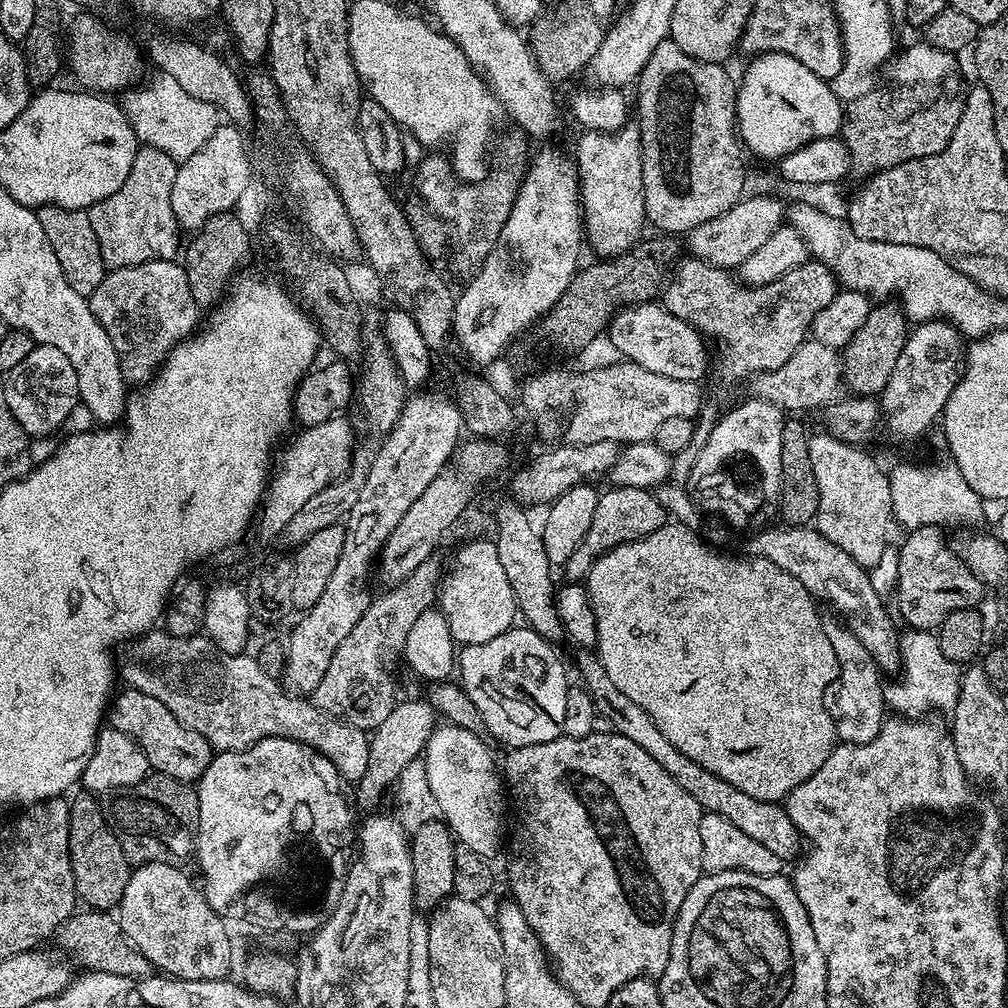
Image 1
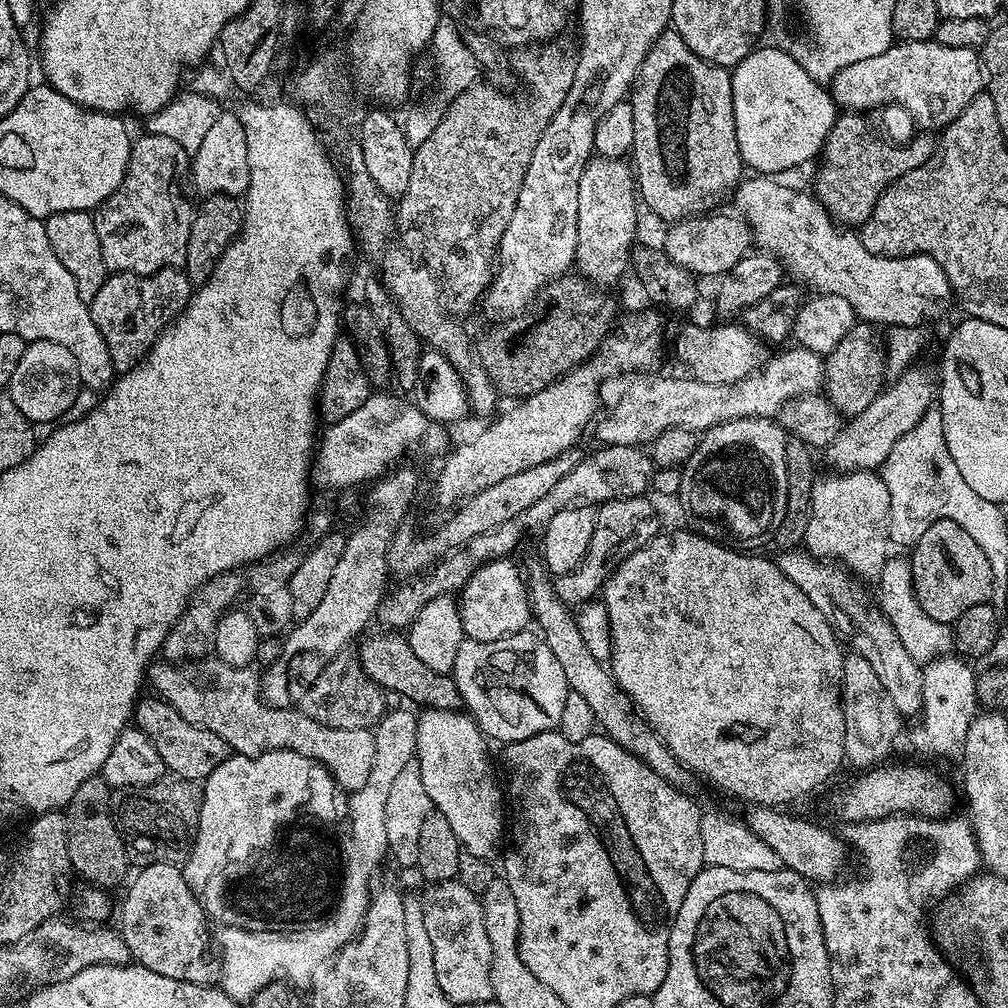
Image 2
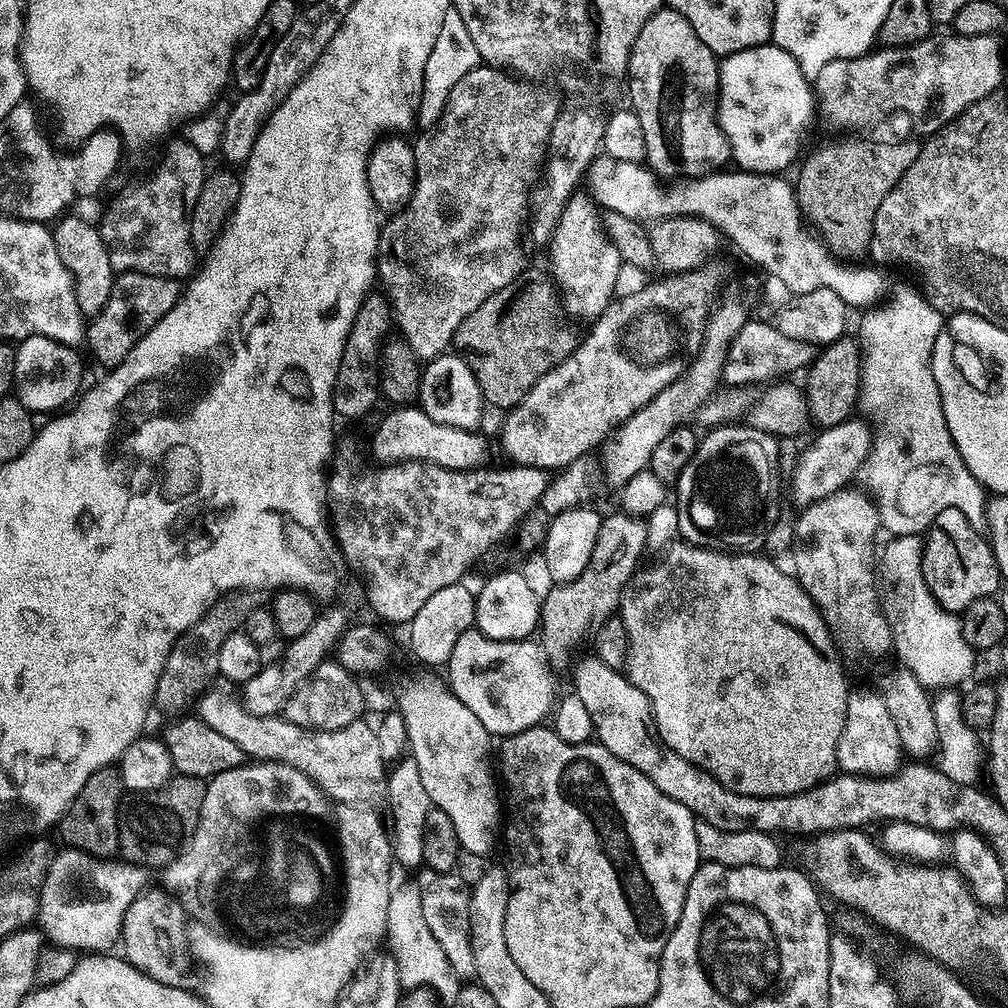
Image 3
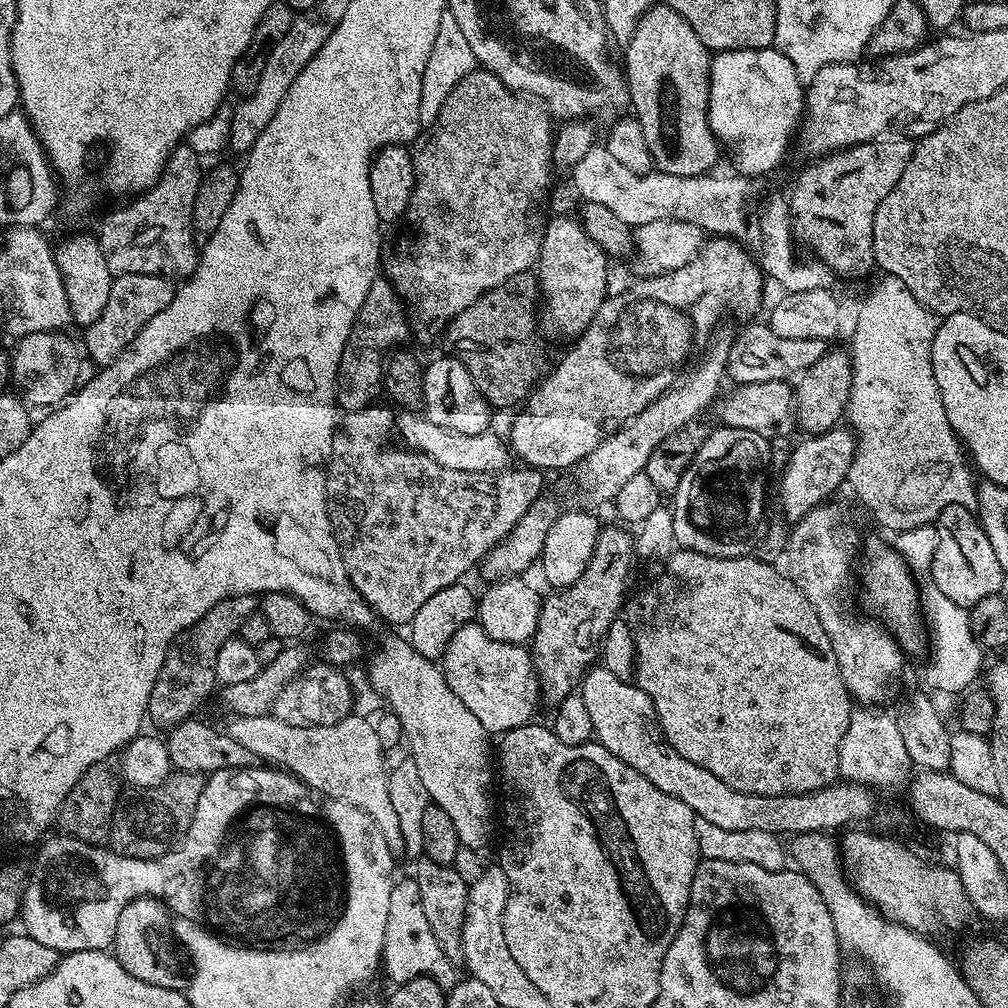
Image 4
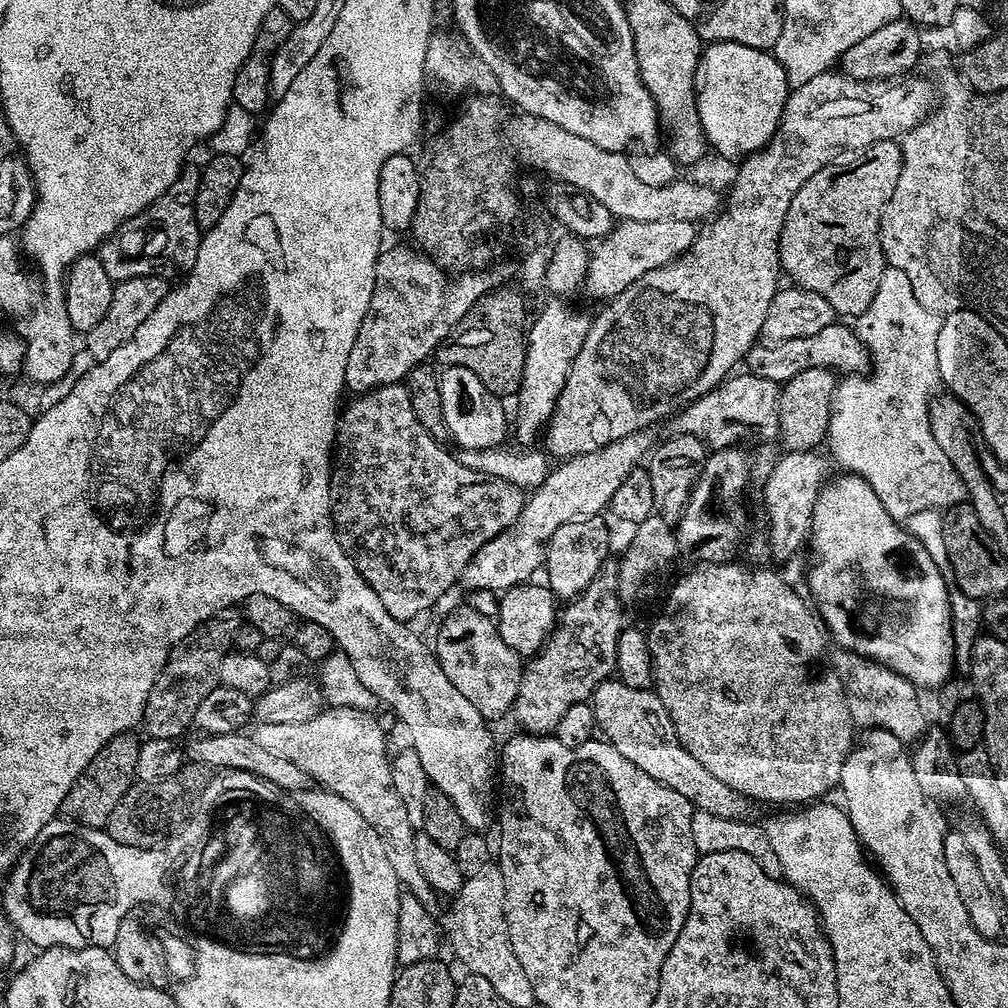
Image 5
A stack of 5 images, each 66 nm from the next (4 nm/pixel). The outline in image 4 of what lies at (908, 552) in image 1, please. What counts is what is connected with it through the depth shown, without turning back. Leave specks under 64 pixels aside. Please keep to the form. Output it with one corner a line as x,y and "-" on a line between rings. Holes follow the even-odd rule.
946,506
934,521
936,548
930,557
932,580
936,588
949,600
949,605
958,608
971,608
982,602
982,598
997,595
1004,584
1006,570
1000,565
998,554
984,533
977,513
966,506

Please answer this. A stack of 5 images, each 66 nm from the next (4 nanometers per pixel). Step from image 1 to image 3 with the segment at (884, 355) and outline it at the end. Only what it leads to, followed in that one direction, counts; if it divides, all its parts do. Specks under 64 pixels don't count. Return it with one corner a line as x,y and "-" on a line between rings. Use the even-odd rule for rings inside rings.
845,334
837,338
833,344
823,345
822,351
807,369
808,384
806,395
811,417
820,423
821,429
838,426
849,419
852,412
862,400
860,391
860,371
862,369
862,349
851,335

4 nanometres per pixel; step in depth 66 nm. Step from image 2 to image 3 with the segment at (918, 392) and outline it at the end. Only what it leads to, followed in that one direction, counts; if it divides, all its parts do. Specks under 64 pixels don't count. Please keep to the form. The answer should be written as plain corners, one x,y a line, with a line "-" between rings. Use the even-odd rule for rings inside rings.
857,418
843,420
838,426
830,426
817,431
816,441
800,453
800,461
791,475
792,490
800,506
826,498
840,489
847,489
856,475
861,475
867,465
868,456
872,452
874,441
873,429
868,429

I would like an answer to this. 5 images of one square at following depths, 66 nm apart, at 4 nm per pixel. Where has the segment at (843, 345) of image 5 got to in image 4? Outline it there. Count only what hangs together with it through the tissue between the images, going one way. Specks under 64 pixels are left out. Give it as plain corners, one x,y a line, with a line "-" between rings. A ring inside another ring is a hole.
767,323
752,324
733,342
732,348
727,349
726,376
736,386
775,380
791,381
810,366
814,366
814,362
818,362
825,351
825,341
814,338
781,338
774,334
774,330

